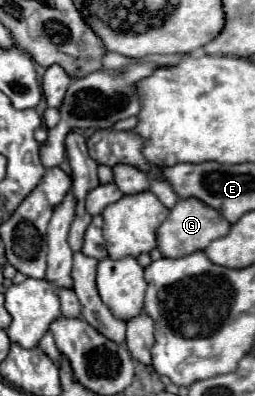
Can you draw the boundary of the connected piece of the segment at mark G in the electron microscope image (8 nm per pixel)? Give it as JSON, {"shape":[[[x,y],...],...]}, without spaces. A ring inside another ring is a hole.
{"shape":[[[183,198],[169,212],[167,220],[157,230],[157,248],[163,258],[183,258],[185,254],[193,254],[197,250],[205,250],[209,242],[223,238],[229,234],[231,224],[213,208],[205,206],[197,198]]]}

